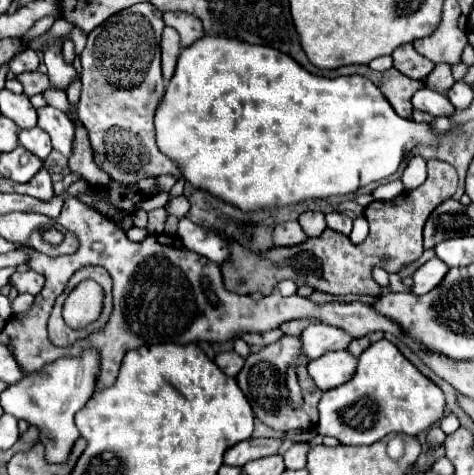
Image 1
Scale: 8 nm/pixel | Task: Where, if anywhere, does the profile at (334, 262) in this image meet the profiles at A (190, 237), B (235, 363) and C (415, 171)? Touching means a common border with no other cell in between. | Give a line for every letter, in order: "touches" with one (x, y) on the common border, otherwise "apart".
A: touches (230, 253)
B: apart
C: touches (420, 183)

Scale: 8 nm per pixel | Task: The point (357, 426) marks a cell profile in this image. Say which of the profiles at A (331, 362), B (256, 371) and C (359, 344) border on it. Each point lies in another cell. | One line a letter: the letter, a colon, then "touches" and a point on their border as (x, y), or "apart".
A: touches (344, 381)
B: touches (317, 409)
C: touches (363, 351)

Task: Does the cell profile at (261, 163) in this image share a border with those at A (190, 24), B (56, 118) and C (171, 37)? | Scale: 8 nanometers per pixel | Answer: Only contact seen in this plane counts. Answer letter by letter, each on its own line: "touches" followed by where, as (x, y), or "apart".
A: touches (193, 42)
B: apart
C: touches (175, 66)

